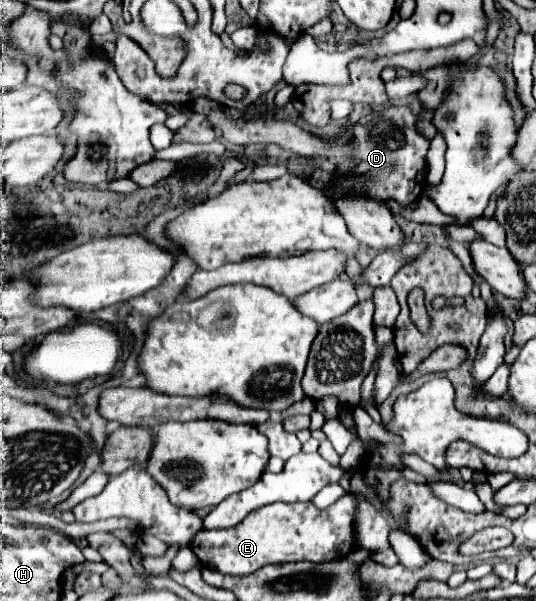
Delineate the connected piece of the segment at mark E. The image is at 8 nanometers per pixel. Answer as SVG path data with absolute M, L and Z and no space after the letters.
M352 494L342 496L336 504L332 504L326 510L318 510L312 502L266 504L264 508L252 510L240 524L232 528L200 530L190 542L190 548L204 566L224 574L238 574L238 576L252 574L266 564L286 564L286 562L298 562L298 560L308 560L308 562L340 560L352 550L352 544L354 544L354 528L352 528L354 510L356 510L356 498Z

